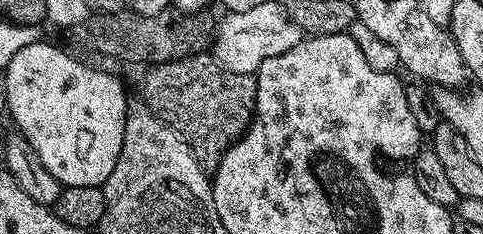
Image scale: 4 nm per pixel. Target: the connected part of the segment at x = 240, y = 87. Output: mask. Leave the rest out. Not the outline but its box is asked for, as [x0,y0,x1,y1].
[142,56,256,172]

